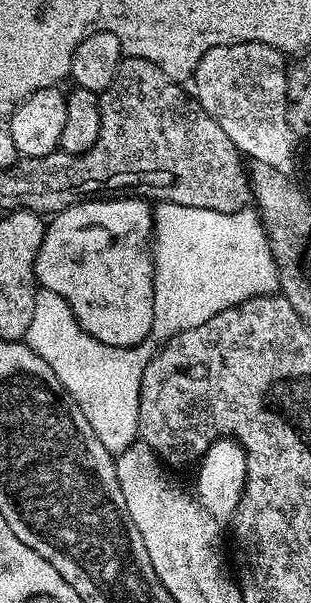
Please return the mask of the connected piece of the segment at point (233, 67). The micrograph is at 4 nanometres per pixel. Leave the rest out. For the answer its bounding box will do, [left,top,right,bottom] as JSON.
[191,40,295,170]

